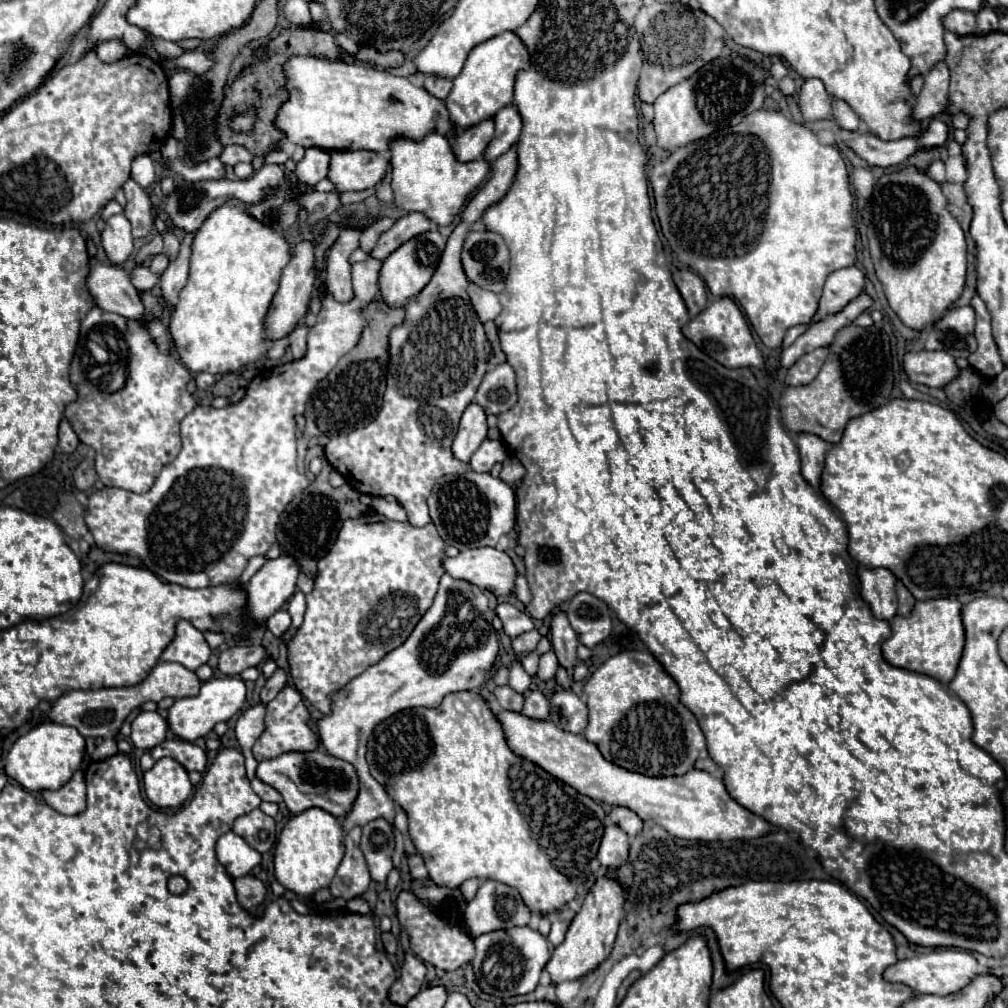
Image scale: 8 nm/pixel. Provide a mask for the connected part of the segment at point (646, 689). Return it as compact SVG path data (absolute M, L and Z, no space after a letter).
M631 650L609 658L589 676L583 692L589 706L589 724L583 736L599 748L605 760L613 762L615 766L655 778L683 776L693 768L699 752L705 748L705 736L695 716L679 700L679 686L649 652Z

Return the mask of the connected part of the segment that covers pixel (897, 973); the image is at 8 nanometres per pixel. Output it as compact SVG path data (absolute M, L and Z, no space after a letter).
M945 948L945 950L933 950L929 954L919 954L915 958L907 958L907 960L899 960L897 964L889 966L885 970L885 978L889 982L901 982L907 984L913 992L917 994L937 994L937 996L947 996L953 994L957 990L961 990L963 986L967 986L977 974L979 974L979 964L973 958L971 952L965 950L953 950L953 948Z

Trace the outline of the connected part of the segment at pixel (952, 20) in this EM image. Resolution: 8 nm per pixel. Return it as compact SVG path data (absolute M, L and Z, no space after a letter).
M953 10L951 14L947 14L947 18L943 20L945 28L957 36L971 36L975 34L975 14L973 12L963 12L963 10Z

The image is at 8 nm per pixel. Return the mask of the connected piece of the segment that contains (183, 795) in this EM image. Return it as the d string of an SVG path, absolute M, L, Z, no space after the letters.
M161 758L143 774L147 798L157 808L179 808L193 792L187 770L173 758Z

